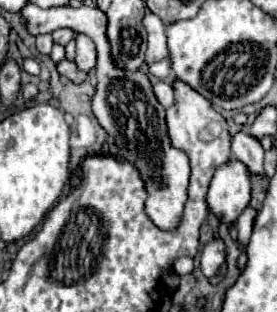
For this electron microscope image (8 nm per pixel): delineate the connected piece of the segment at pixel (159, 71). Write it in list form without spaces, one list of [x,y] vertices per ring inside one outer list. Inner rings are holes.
[[[166,57],[166,59],[158,61],[158,63],[152,63],[152,65],[150,65],[150,73],[152,73],[154,77],[160,77],[160,79],[168,77],[168,75],[172,73],[172,59]]]

